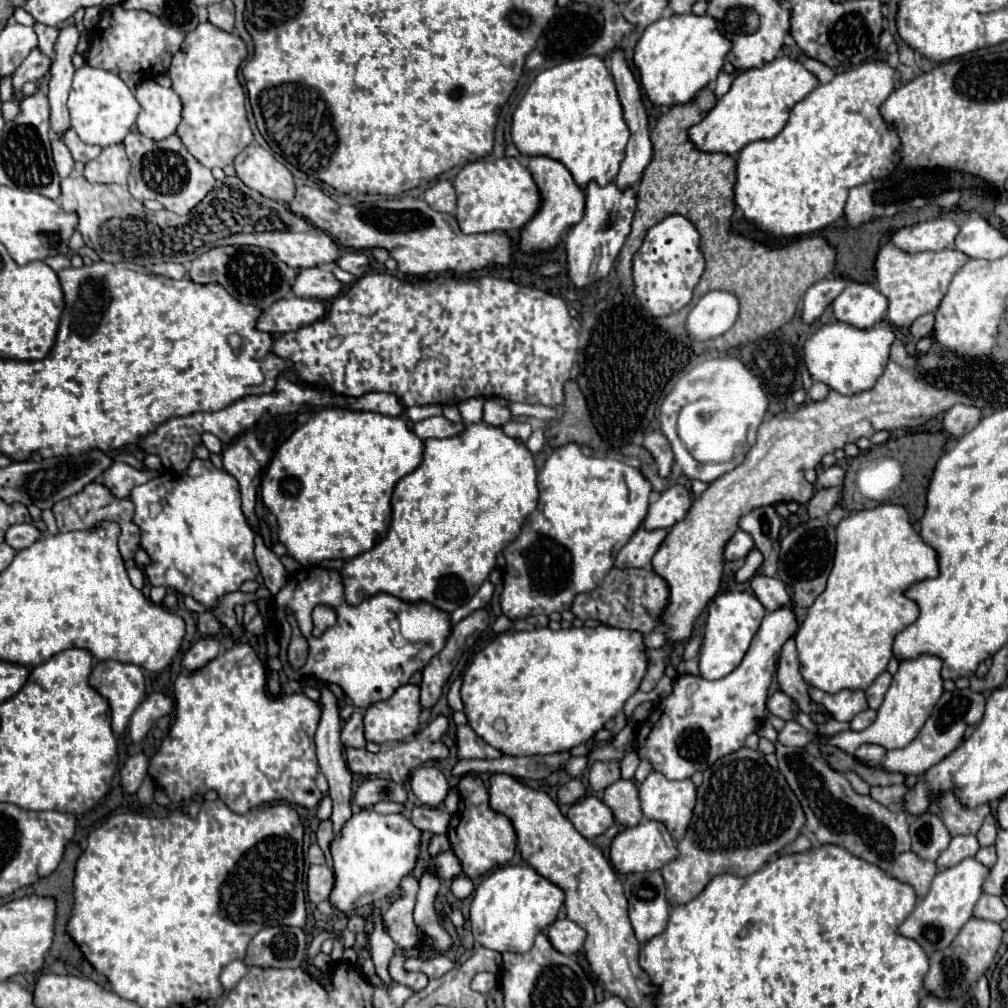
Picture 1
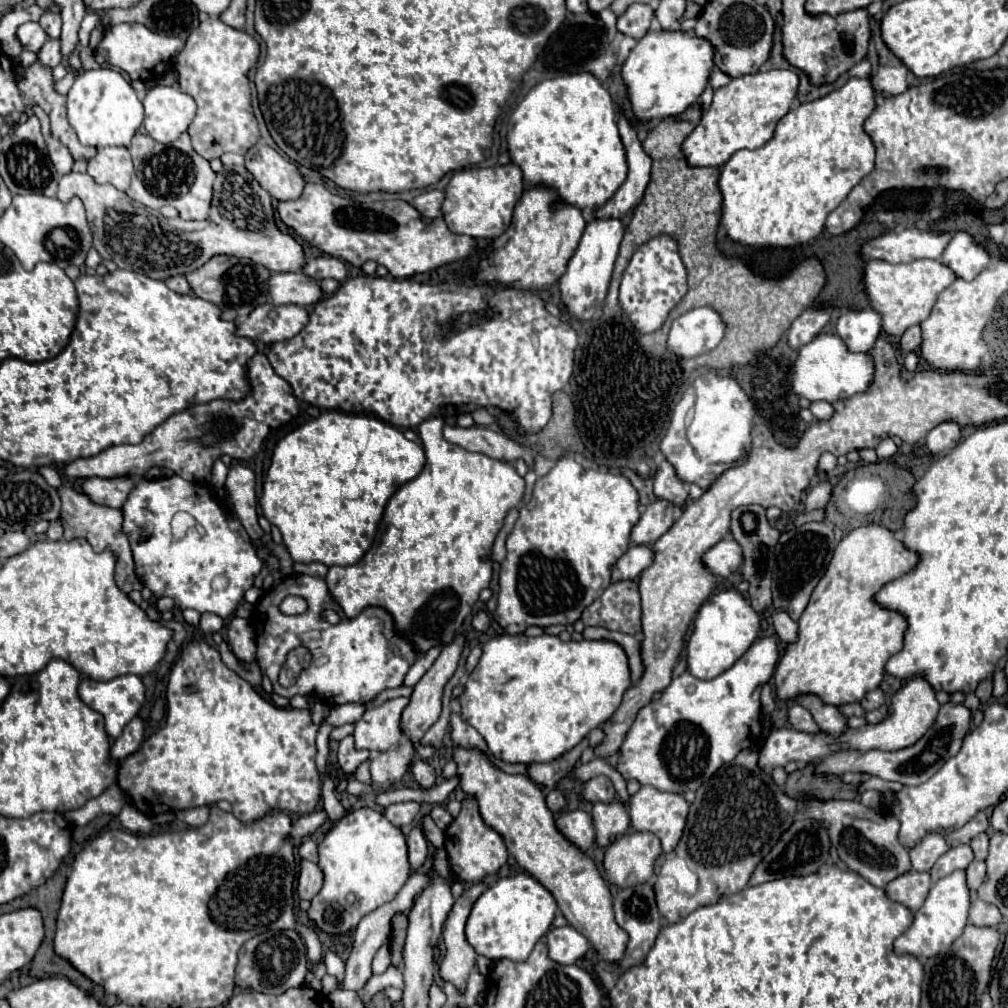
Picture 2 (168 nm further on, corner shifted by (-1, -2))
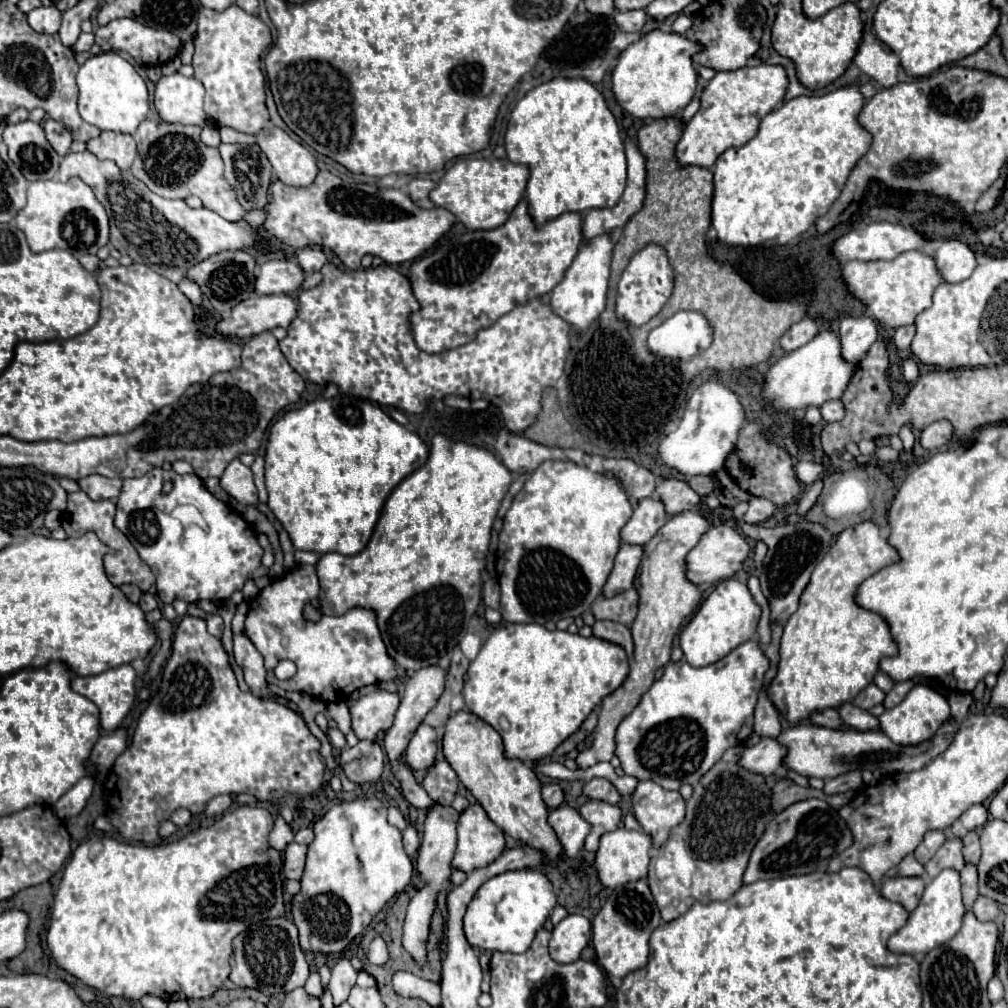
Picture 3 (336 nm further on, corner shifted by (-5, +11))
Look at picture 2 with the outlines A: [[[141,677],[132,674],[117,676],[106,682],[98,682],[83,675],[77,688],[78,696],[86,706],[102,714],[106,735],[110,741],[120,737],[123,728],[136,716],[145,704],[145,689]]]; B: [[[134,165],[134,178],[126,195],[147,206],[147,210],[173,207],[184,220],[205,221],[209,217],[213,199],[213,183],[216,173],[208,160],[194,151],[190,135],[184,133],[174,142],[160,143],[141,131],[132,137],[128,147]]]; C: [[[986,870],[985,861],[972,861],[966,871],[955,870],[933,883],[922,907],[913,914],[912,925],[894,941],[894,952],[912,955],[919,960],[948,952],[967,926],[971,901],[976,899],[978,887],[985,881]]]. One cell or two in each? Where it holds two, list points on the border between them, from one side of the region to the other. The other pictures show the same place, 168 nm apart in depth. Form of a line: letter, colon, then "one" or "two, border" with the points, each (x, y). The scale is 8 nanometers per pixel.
A: one
B: one
C: two, border (965, 871), (965, 881), (971, 894), (971, 900)

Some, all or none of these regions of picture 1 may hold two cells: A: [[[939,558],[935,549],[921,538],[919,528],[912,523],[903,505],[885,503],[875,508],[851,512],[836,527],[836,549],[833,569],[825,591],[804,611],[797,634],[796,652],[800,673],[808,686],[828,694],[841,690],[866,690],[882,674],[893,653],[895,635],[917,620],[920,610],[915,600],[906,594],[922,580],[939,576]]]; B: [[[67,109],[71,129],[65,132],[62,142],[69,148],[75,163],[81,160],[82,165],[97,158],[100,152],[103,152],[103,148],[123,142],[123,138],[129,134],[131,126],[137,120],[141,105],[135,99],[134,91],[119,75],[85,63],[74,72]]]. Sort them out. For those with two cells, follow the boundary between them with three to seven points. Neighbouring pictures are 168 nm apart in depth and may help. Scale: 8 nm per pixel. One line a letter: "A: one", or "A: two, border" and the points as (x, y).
A: one
B: two, border (72, 128), (83, 141), (97, 144), (101, 151)

